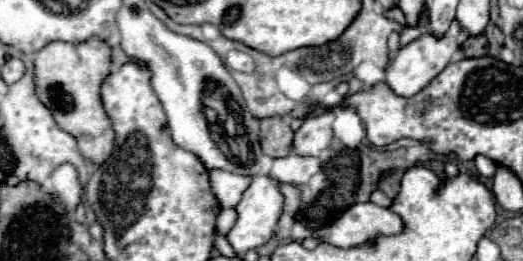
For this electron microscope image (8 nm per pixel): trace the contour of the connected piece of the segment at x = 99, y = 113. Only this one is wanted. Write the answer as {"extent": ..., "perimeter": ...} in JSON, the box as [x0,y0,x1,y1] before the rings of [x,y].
{"extent":[35,39,113,165],"perimeter":[[[101,39],[89,43],[49,43],[35,57],[37,95],[53,111],[57,125],[77,139],[85,159],[101,165],[113,149],[113,127],[101,107],[101,83],[111,73],[111,47]]]}

